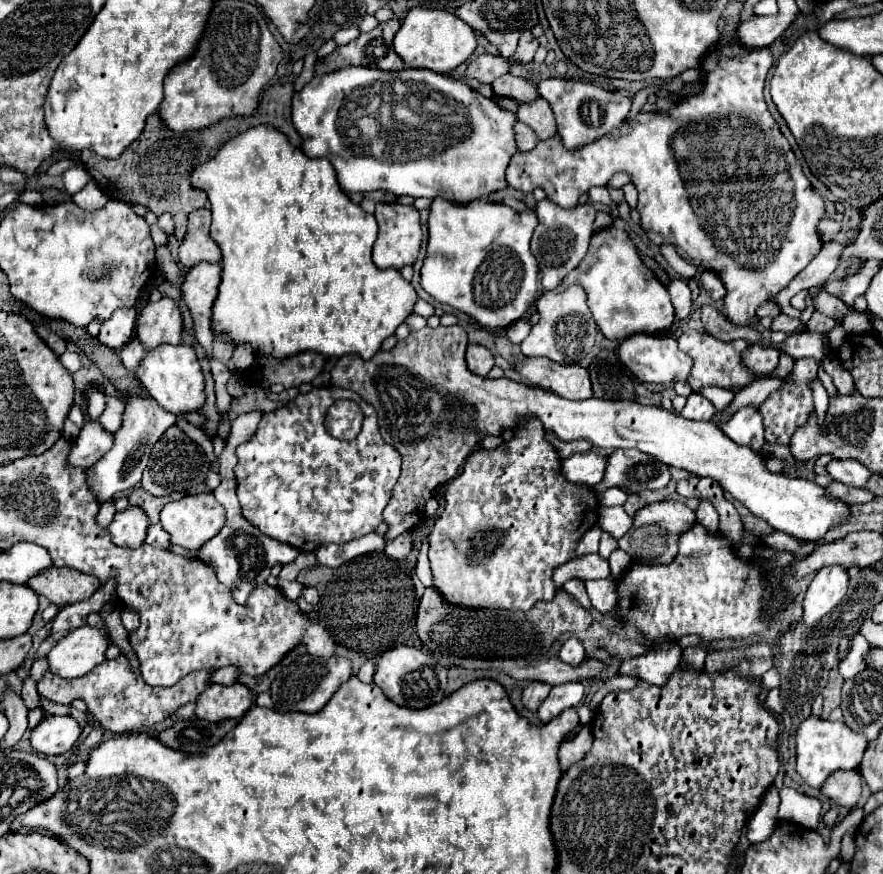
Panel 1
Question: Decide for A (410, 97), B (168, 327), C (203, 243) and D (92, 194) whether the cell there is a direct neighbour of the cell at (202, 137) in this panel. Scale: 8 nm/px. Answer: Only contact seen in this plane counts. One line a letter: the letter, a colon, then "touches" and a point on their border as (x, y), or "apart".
A: touches (292, 121)
B: apart
C: touches (187, 220)
D: touches (100, 189)

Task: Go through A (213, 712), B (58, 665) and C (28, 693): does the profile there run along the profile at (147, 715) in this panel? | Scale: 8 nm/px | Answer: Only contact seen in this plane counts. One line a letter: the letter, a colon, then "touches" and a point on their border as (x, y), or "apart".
A: touches (202, 692)
B: touches (77, 676)
C: touches (37, 688)

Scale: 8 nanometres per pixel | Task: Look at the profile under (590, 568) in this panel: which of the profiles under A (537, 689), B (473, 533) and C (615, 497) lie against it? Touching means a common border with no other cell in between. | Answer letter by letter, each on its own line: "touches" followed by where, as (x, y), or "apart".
A: apart
B: touches (554, 569)
C: apart

